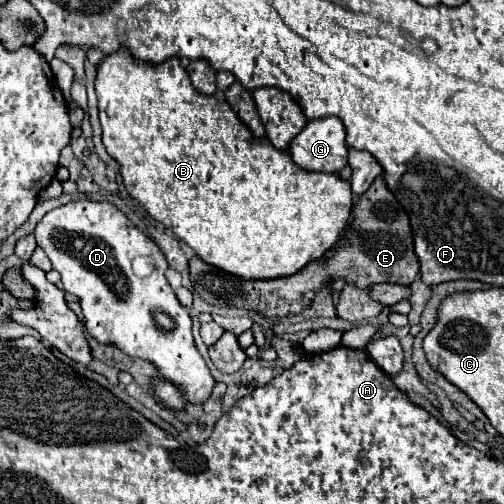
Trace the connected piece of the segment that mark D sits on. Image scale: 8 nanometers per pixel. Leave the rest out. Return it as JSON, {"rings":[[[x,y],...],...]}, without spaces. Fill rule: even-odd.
{"rings":[[[76,199],[48,211],[34,229],[38,247],[44,249],[52,267],[62,275],[62,285],[68,293],[76,295],[84,313],[86,331],[100,343],[110,343],[122,349],[126,355],[148,359],[172,381],[186,397],[188,403],[206,403],[216,385],[210,369],[198,353],[192,339],[192,321],[188,311],[180,305],[170,289],[164,273],[168,269],[164,253],[154,241],[150,241],[140,229],[112,203],[94,203],[88,199]]]}

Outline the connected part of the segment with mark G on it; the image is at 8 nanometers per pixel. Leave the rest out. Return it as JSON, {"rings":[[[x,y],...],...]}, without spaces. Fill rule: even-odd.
{"rings":[[[338,117],[308,121],[292,139],[288,153],[292,161],[306,171],[338,173],[348,163],[348,145],[344,137],[346,131]]]}

